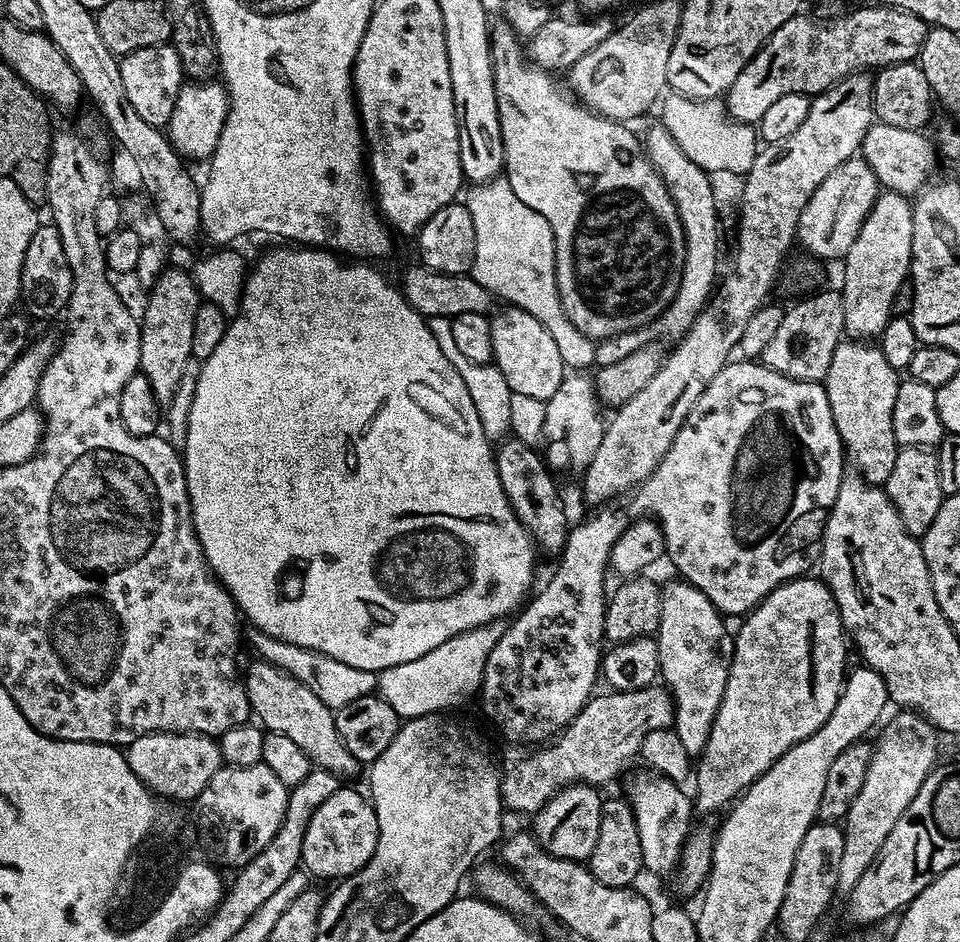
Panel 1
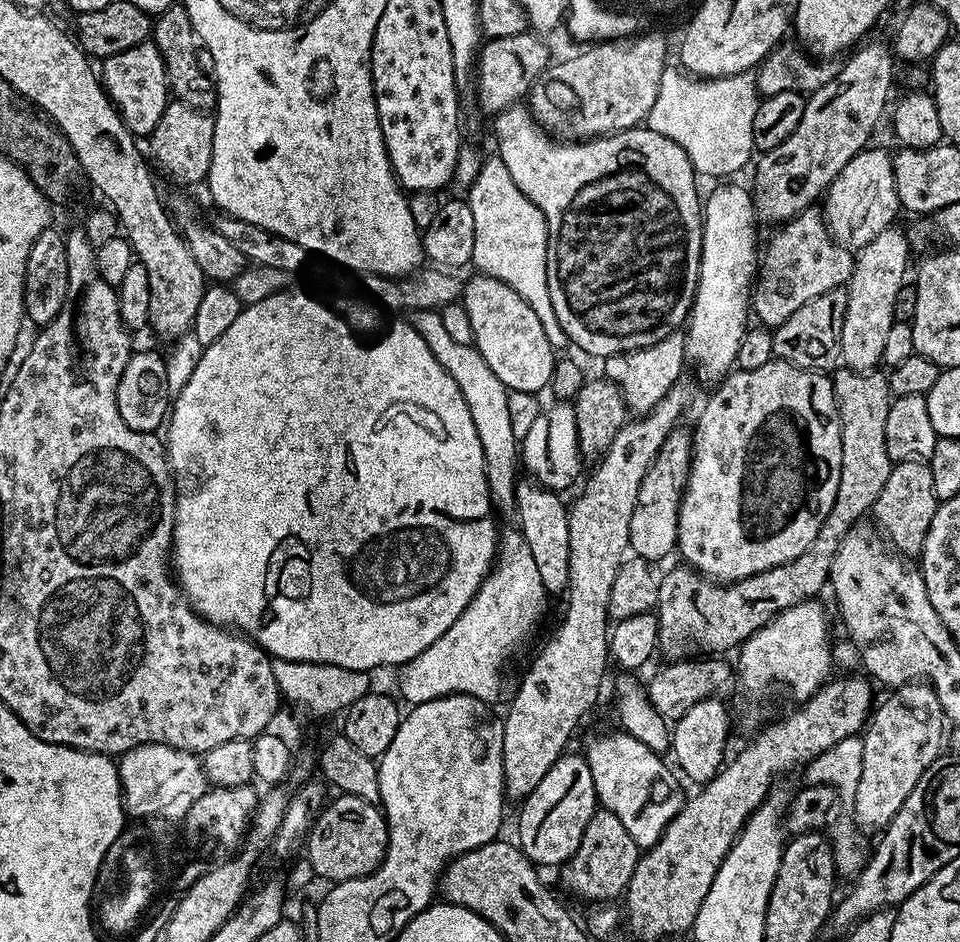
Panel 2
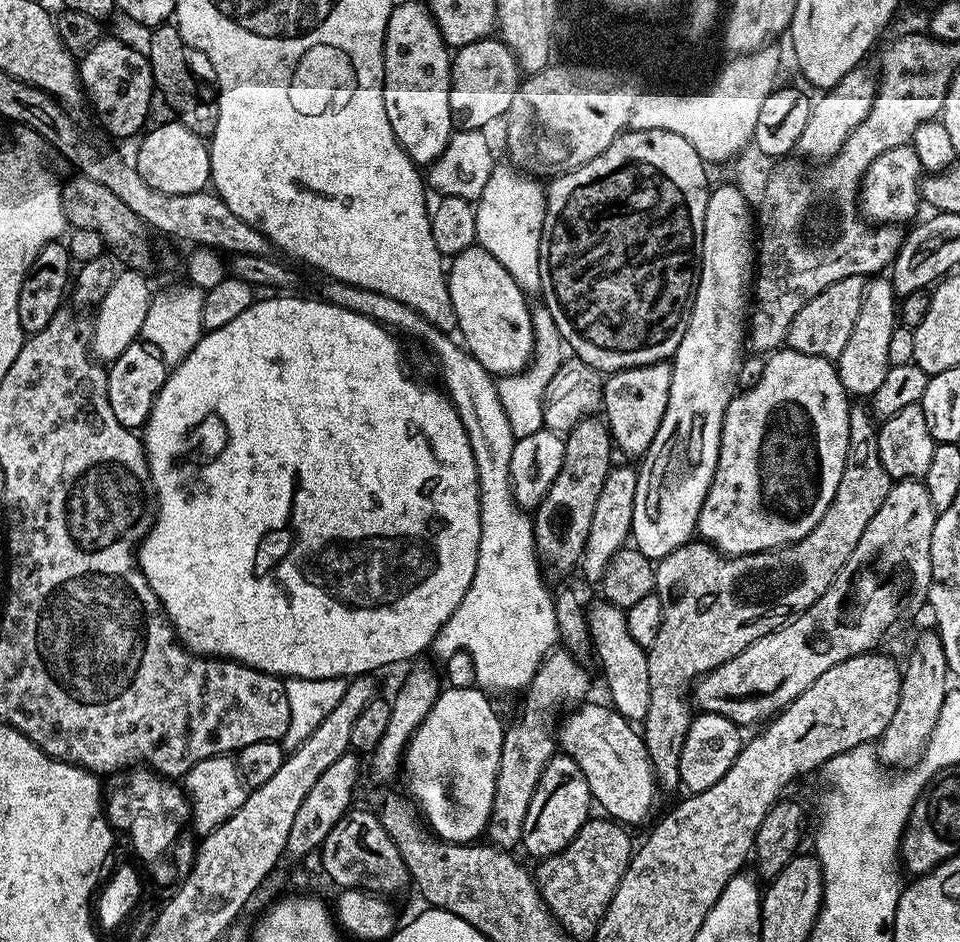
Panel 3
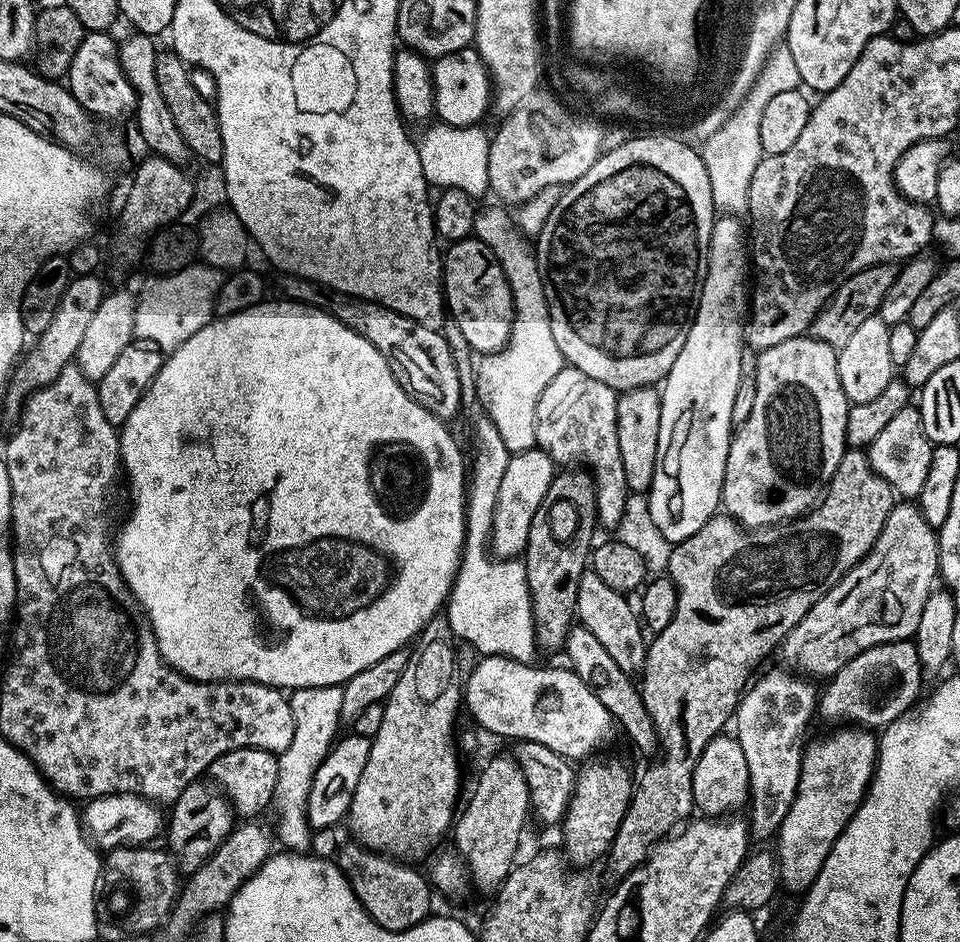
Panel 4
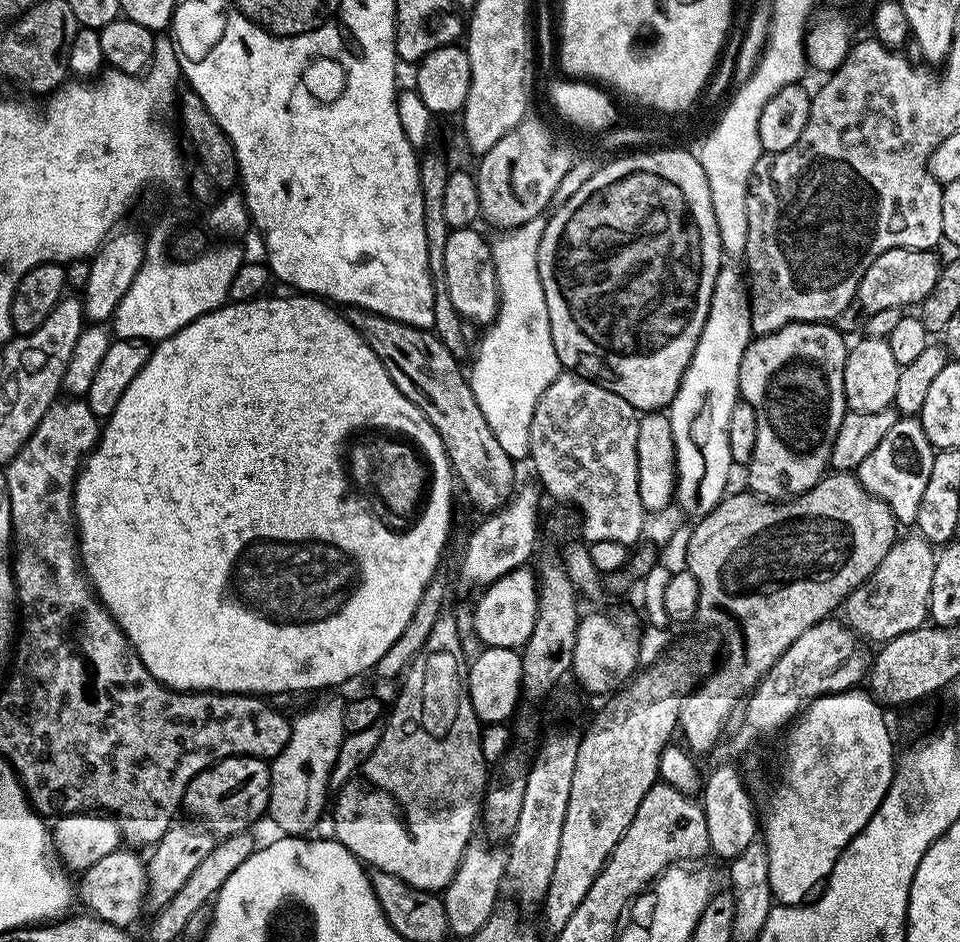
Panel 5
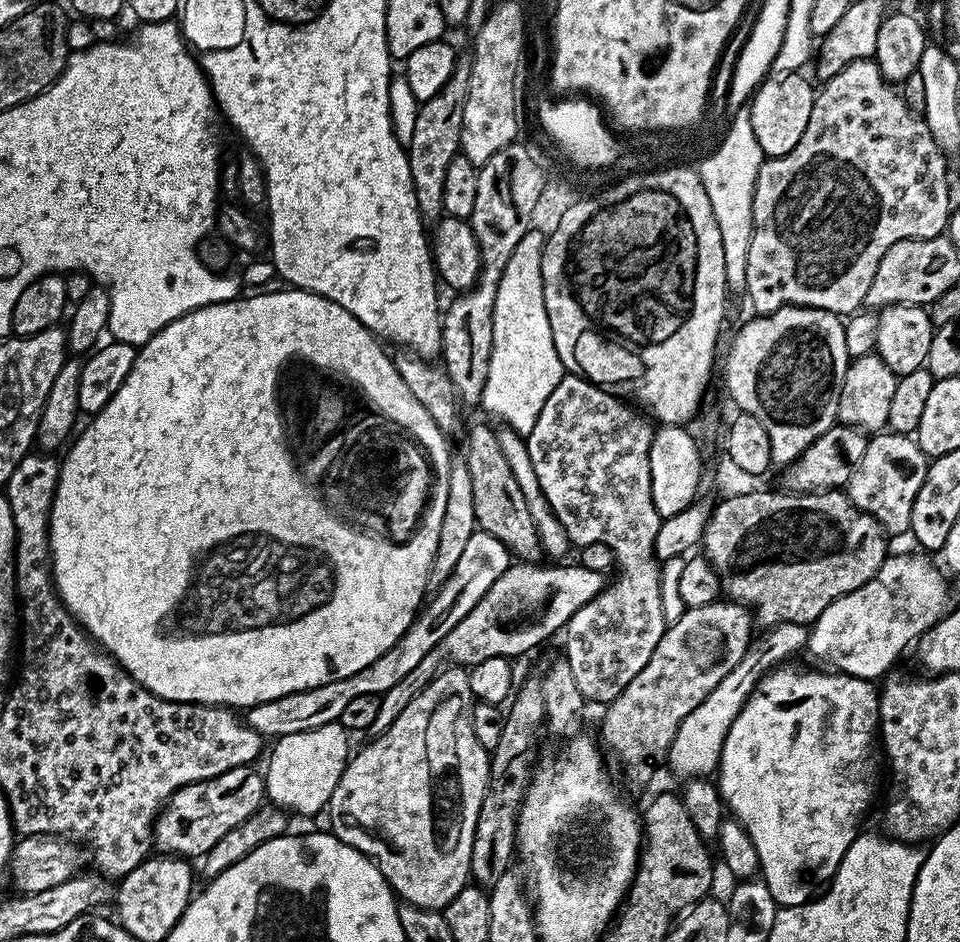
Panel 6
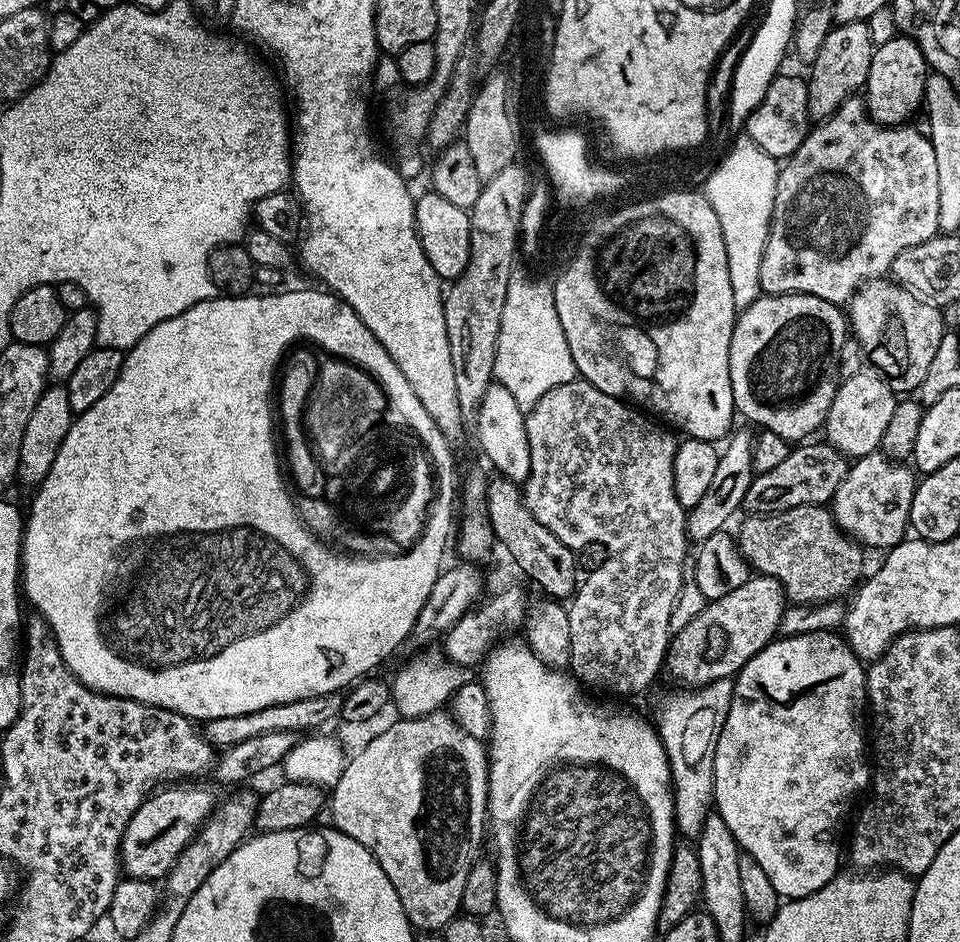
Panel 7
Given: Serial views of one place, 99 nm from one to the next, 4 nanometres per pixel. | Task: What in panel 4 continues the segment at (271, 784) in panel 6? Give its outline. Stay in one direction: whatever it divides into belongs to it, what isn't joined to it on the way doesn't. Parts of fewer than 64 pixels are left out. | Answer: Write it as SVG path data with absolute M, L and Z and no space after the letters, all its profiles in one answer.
M314 686L298 688L291 693L290 699L294 710L294 738L290 746L278 756L278 786L272 799L274 812L276 808L276 828L274 836L280 840L289 852L307 853L312 847L314 829L308 825L308 799L310 786L314 782L314 774L318 766L326 758L326 754L338 739L342 728L343 687Z

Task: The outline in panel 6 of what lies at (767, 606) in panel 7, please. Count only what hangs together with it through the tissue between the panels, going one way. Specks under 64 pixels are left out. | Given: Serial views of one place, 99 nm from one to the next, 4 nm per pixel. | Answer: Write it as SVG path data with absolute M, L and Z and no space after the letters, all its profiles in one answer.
M717 598L712 604L685 608L684 613L676 621L669 623L662 634L661 641L654 649L650 662L642 667L637 676L621 694L603 710L604 721L600 724L600 732L604 735L603 743L616 751L620 764L624 767L624 776L632 784L648 784L659 764L663 765L668 759L668 751L674 742L674 734L678 734L678 726L682 726L682 718L694 710L726 674L736 671L738 662L748 654L753 643L752 628L754 617L743 604L734 604L727 598Z

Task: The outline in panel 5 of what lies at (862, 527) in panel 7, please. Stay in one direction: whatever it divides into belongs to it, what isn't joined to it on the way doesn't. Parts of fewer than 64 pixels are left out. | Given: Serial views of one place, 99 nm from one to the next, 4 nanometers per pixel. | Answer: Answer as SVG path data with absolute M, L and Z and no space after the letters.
M897 418L894 426L890 426L886 438L882 438L882 442L874 446L874 451L854 469L854 475L860 479L866 491L890 506L897 525L912 526L918 518L918 502L922 502L935 457L936 452L926 438L919 419Z

